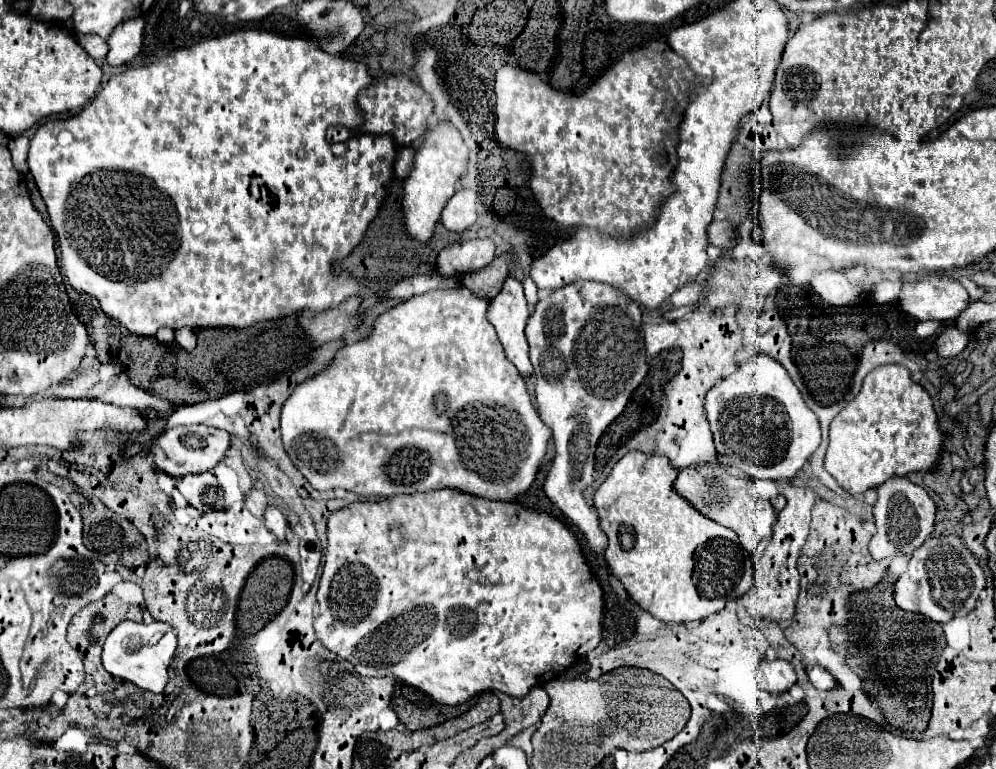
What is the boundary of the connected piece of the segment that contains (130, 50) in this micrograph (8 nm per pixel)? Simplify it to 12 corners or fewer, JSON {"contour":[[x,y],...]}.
{"contour":[[128,19],[108,37],[106,61],[118,67],[142,47],[144,19]]}

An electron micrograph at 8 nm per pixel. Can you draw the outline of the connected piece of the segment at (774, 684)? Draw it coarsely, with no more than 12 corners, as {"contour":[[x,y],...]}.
{"contour":[[762,659],[760,687],[788,691],[796,683],[794,667],[784,659]]}

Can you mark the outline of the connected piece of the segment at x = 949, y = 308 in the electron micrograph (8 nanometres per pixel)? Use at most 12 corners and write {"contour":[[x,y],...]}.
{"contour":[[954,279],[902,287],[916,319],[954,321],[970,297]]}

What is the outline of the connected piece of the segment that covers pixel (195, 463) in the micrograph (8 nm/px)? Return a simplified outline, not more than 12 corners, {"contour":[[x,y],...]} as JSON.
{"contour":[[172,427],[152,453],[172,477],[198,475],[226,457],[230,433]]}

